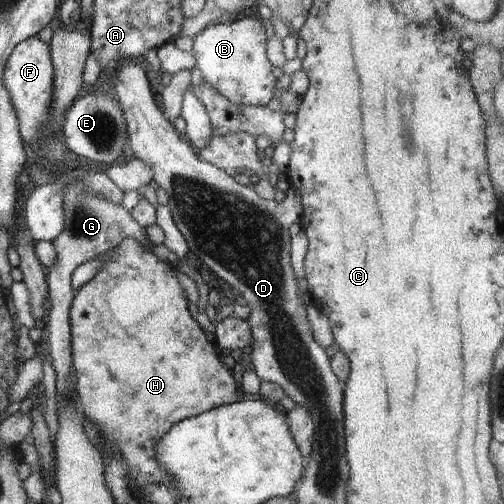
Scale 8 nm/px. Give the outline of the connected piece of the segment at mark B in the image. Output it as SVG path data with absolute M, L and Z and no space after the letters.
M244 18L231 24L208 25L194 38L193 49L196 68L202 72L203 80L213 86L224 98L238 105L266 107L273 95L277 79L272 73L272 63L267 57L267 37L265 26L256 18Z

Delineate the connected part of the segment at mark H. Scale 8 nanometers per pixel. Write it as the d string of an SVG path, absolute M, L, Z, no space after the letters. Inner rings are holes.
M125 238L120 244L111 248L104 253L106 260L102 262L102 268L88 282L75 291L73 301L69 310L69 321L71 324L71 351L73 360L73 379L75 385L76 396L78 397L79 408L89 416L99 429L100 432L108 439L112 440L110 446L104 453L101 453L105 459L110 453L116 453L122 457L128 465L128 488L141 490L144 485L149 484L169 484L172 482L171 475L167 473L158 463L155 457L155 444L164 436L164 428L172 428L172 424L184 420L184 418L192 418L206 411L229 405L241 400L241 386L235 381L233 370L224 368L219 360L220 348L217 343L210 344L206 340L206 334L202 332L202 328L198 326L198 322L188 314L188 300L186 300L186 291L180 285L180 281L174 275L173 267L167 262L160 260L145 244L134 238Z

